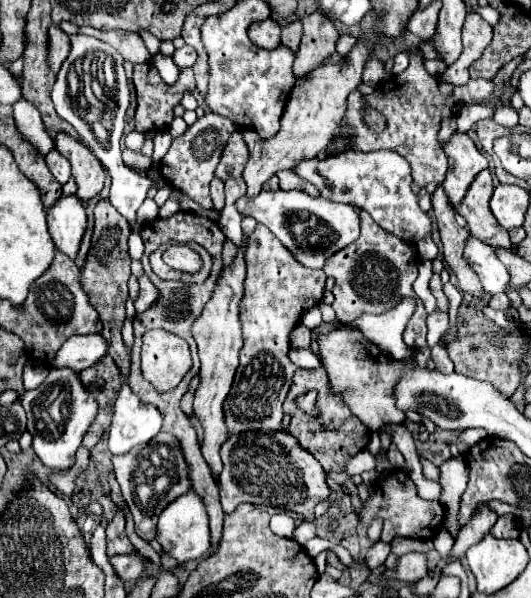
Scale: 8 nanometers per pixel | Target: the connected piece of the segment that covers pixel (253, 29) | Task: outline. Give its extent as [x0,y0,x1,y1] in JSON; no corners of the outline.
[250,18,280,50]

